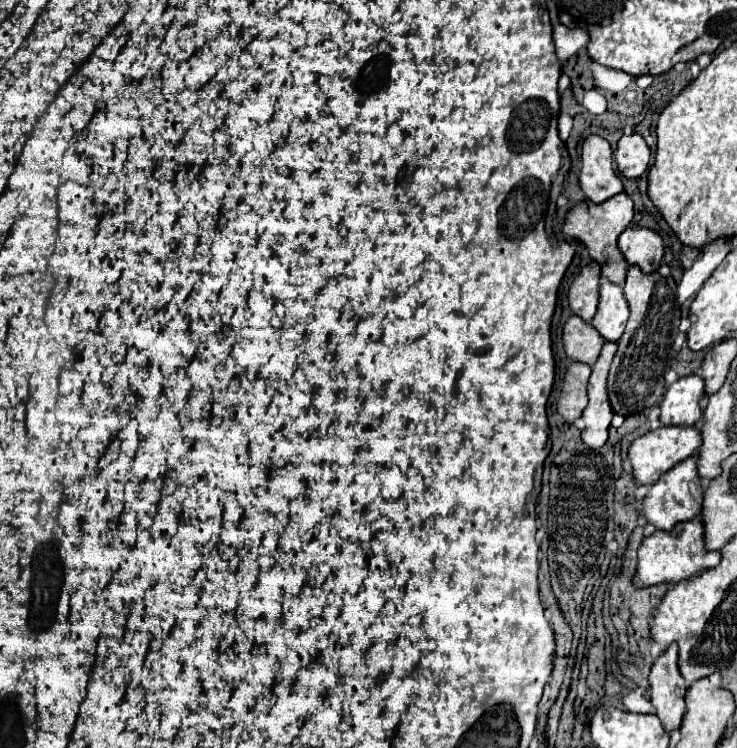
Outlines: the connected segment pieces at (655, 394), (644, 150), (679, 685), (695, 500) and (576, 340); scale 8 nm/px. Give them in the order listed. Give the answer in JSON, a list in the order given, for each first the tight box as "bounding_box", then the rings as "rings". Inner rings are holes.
[{"bounding_box":[607,266,681,416],"rings":[[[629,266],[623,294],[631,316],[623,336],[617,342],[619,348],[609,370],[607,390],[611,410],[621,416],[633,416],[655,406],[665,392],[663,376],[669,370],[671,358],[675,356],[673,340],[679,332],[681,308],[677,302],[675,280],[659,270],[653,274],[643,274],[637,266]]]},{"bounding_box":[615,134,651,178],"rings":[[[631,134],[619,140],[615,150],[615,164],[625,178],[639,178],[647,170],[649,160],[651,160],[651,150],[647,148],[643,136]]]},{"bounding_box":[649,644,689,732],"rings":[[[671,644],[653,664],[649,674],[651,686],[651,704],[655,716],[663,722],[667,732],[681,728],[685,714],[685,692],[689,684],[679,674],[677,668],[677,644]]]},{"bounding_box":[639,456,703,532],"rings":[[[691,456],[683,462],[679,462],[677,466],[673,466],[669,472],[665,472],[653,486],[651,490],[647,492],[647,496],[643,498],[643,504],[639,508],[639,514],[649,522],[653,524],[657,530],[663,530],[663,532],[669,532],[673,530],[675,524],[679,522],[687,522],[687,520],[693,520],[697,514],[699,514],[699,508],[701,508],[701,498],[703,498],[703,486],[701,486],[701,478],[695,470],[695,464],[697,464],[697,458]]]},{"bounding_box":[563,316,605,366],"rings":[[[571,316],[565,326],[563,326],[563,348],[567,358],[575,362],[583,362],[593,366],[595,360],[599,358],[599,352],[603,348],[605,340],[595,332],[595,328],[579,316]]]}]

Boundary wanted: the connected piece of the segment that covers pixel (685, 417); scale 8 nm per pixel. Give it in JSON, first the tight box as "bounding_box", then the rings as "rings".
{"bounding_box":[659,374,703,426],"rings":[[[697,374],[683,376],[667,386],[663,402],[659,404],[659,420],[663,426],[695,426],[701,420],[703,378]]]}

